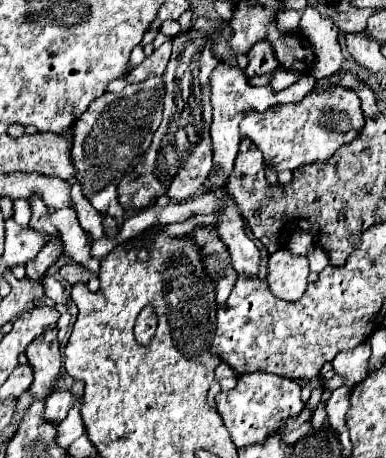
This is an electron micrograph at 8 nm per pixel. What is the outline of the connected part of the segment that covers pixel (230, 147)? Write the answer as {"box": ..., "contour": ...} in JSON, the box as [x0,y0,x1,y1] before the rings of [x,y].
{"box":[203,60,315,192],"contour":[[[221,60],[221,68],[217,68],[217,72],[213,72],[213,94],[211,94],[211,104],[213,104],[213,122],[209,128],[211,134],[211,142],[213,142],[213,168],[209,172],[209,176],[203,182],[203,192],[213,192],[215,188],[223,186],[227,176],[233,170],[233,160],[237,156],[239,150],[239,136],[237,136],[237,126],[241,122],[241,112],[245,112],[245,108],[253,108],[253,110],[265,110],[267,106],[273,106],[277,102],[291,102],[291,100],[301,100],[301,96],[305,96],[305,92],[309,92],[315,86],[315,78],[313,76],[303,76],[299,82],[295,82],[293,86],[289,86],[287,90],[281,92],[273,92],[269,86],[267,88],[255,88],[249,86],[243,72],[237,68],[231,68],[229,64],[225,64]]]}

